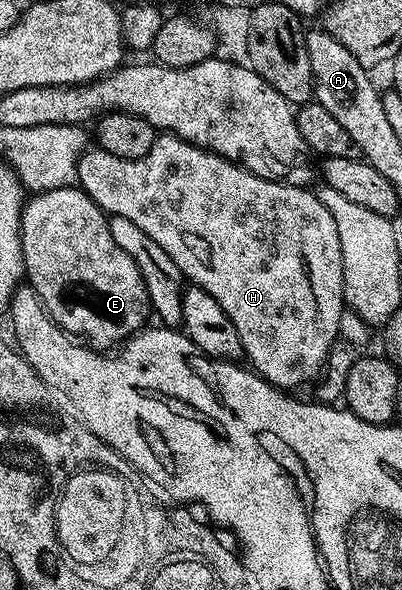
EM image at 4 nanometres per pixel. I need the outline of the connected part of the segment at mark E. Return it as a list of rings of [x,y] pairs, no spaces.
[[[65,186],[59,190],[43,190],[31,198],[34,199],[25,203],[20,216],[25,281],[42,301],[53,322],[67,335],[78,340],[85,339],[91,350],[99,352],[109,351],[109,346],[121,347],[152,318],[148,288],[136,260],[112,238],[110,218],[86,195],[85,190]]]

